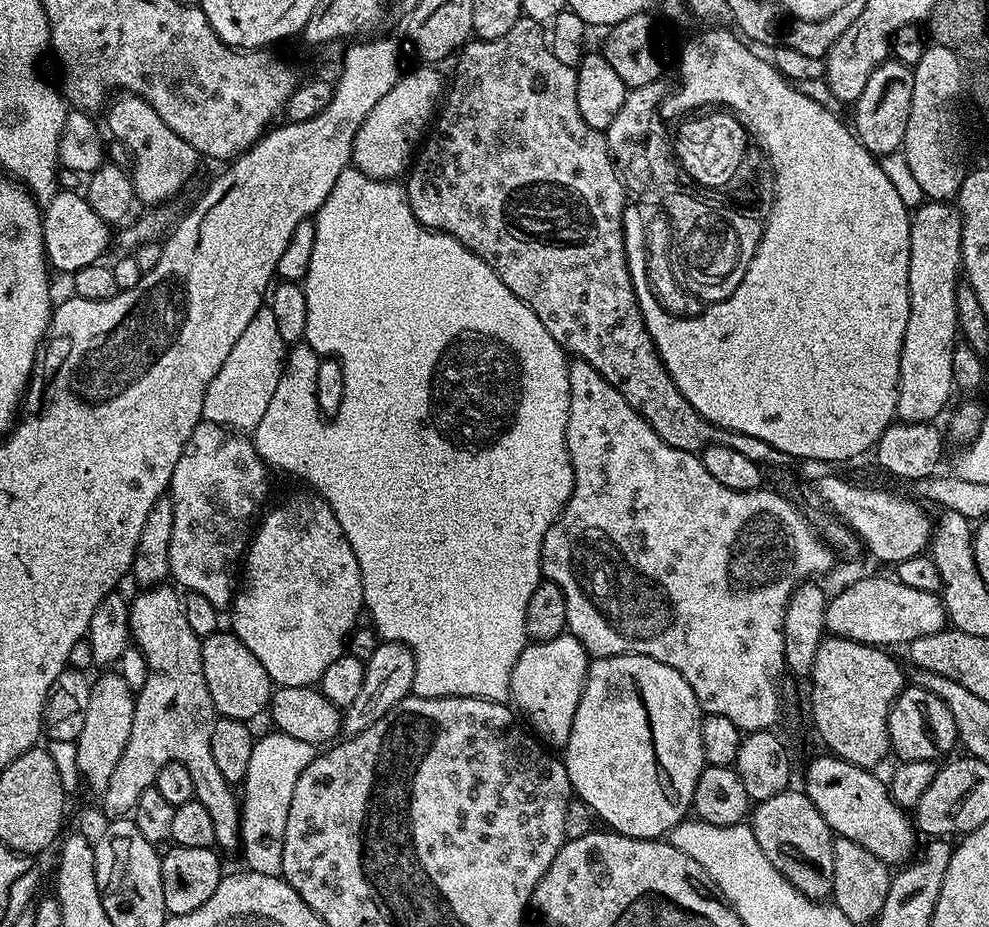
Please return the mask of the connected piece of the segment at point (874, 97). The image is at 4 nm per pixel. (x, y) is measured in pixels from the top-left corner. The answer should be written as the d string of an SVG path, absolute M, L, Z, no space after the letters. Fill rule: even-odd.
M889 58L877 66L874 74L870 74L866 86L862 89L862 94L856 99L854 131L860 137L861 146L877 158L889 156L891 152L901 147L913 93L912 71L913 69L902 61Z

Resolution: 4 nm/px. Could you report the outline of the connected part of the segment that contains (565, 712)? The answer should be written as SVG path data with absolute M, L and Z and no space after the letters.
M565 634L525 644L514 666L510 678L511 703L521 717L524 715L528 719L527 727L553 749L563 749L570 738L574 710L578 710L578 702L582 698L589 663L590 657L582 642L578 642L574 635Z

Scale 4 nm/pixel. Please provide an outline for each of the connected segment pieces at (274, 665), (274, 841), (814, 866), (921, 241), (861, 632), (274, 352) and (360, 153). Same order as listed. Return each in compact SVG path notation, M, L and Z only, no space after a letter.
M307 490L308 492L300 492L297 496L292 496L289 498L285 504L280 504L264 521L261 519L259 521L260 529L253 531L250 536L250 543L247 545L246 551L242 557L242 569L244 568L244 584L245 588L235 593L234 599L230 605L230 613L232 612L232 624L230 624L231 631L235 632L238 639L240 639L246 646L246 650L250 650L250 654L254 654L254 658L258 658L258 662L262 662L262 666L266 669L266 674L270 674L273 685L285 688L286 686L302 686L307 688L309 686L315 685L323 676L323 671L326 670L328 666L338 657L345 655L346 645L348 643L349 636L352 635L354 629L357 627L360 612L362 616L362 609L364 608L364 595L362 594L362 570L358 570L358 558L354 558L354 550L350 550L350 542L346 542L346 538L342 534L342 526L338 526L338 518L334 518L334 510L330 510L330 506L324 501L319 494L315 491Z
M269 731L269 736L259 737L254 746L254 754L250 754L250 770L246 770L246 778L242 785L242 803L240 806L240 846L244 852L247 871L280 876L282 870L282 842L286 838L286 814L290 814L290 802L294 799L294 786L298 786L298 778L302 778L302 770L310 766L317 756L317 749L310 742L301 742L299 738L290 738L290 734Z
M802 790L774 794L774 798L759 801L751 809L750 827L762 854L770 858L770 866L778 870L803 896L824 902L832 895L834 878L834 833L818 814L814 802Z
M928 200L911 213L910 219L910 274L908 275L908 297L910 318L906 318L906 334L902 338L900 355L900 393L896 403L896 414L901 421L923 424L935 421L936 415L949 407L948 399L954 393L952 382L952 355L958 343L958 306L956 285L962 280L962 218L955 203Z
M888 575L864 576L854 581L849 588L842 589L836 597L833 595L826 606L824 627L831 635L859 644L907 646L926 634L945 631L947 624L944 601L937 593L902 586L902 582Z
M268 306L260 308L258 314L250 318L250 326L242 330L242 338L234 342L234 350L230 350L226 362L222 362L222 370L214 374L214 382L210 382L206 390L203 419L225 430L254 430L258 422L262 422L270 398L274 398L285 363L286 345L278 334L277 319Z
M419 67L413 72L405 71L399 82L383 98L378 98L378 106L374 106L358 126L351 163L372 180L396 180L409 171L414 153L441 107L446 80L436 73L435 67Z

